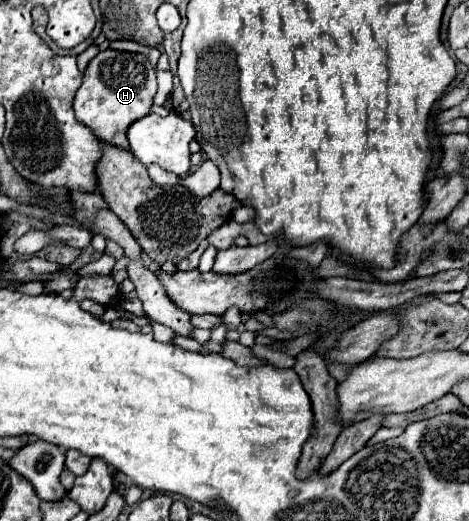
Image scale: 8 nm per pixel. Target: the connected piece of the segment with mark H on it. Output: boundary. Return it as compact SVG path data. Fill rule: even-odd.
M105 49L85 69L83 85L75 95L75 117L93 129L95 137L103 143L115 145L119 149L129 149L127 129L133 121L149 115L153 97L157 93L155 69L143 53L123 53Z

